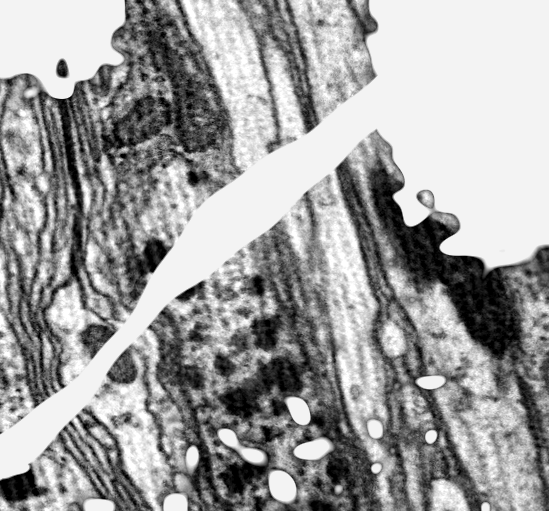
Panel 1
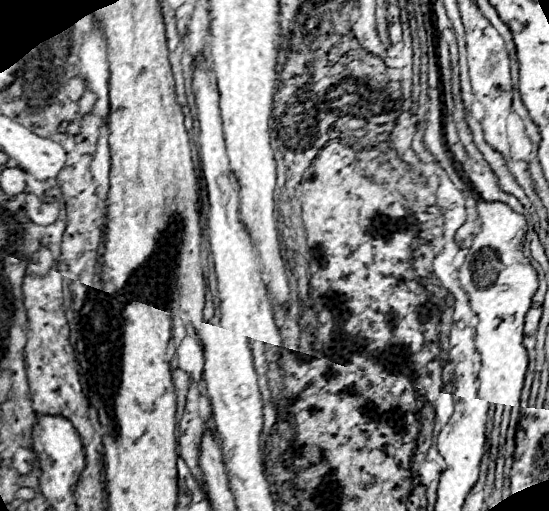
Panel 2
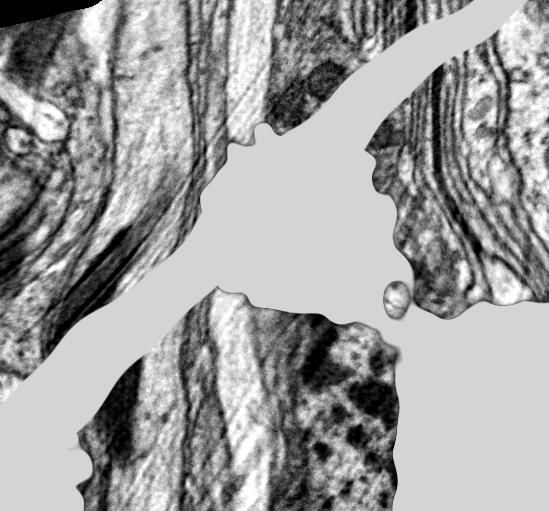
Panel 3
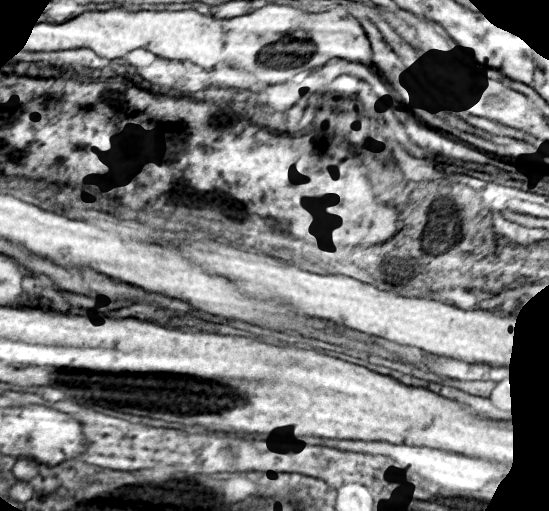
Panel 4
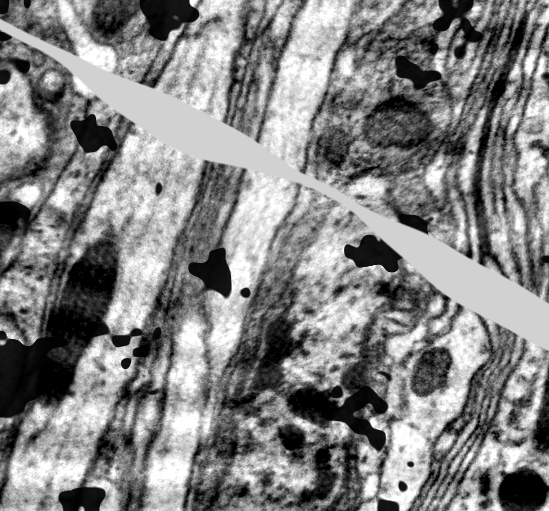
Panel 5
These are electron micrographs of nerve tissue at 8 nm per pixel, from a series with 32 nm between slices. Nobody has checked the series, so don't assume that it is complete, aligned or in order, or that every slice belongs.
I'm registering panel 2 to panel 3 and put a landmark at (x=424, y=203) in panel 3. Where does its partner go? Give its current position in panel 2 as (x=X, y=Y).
(x=423, y=167)

